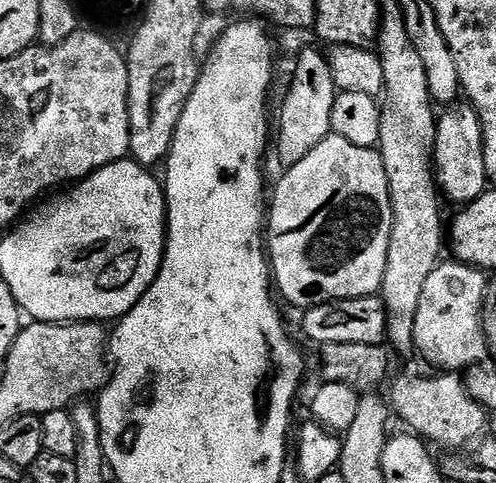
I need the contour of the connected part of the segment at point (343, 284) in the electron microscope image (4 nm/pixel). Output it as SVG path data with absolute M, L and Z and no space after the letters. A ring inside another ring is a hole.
M330 135L302 159L302 163L291 166L288 173L270 193L270 208L266 213L266 252L270 262L270 273L274 278L275 288L279 296L297 305L300 311L316 305L330 303L334 300L352 300L359 297L376 295L380 292L380 284L386 271L386 251L390 251L390 227L392 226L392 208L390 207L390 187L386 183L386 167L382 163L379 152L375 148L358 147L346 139Z

